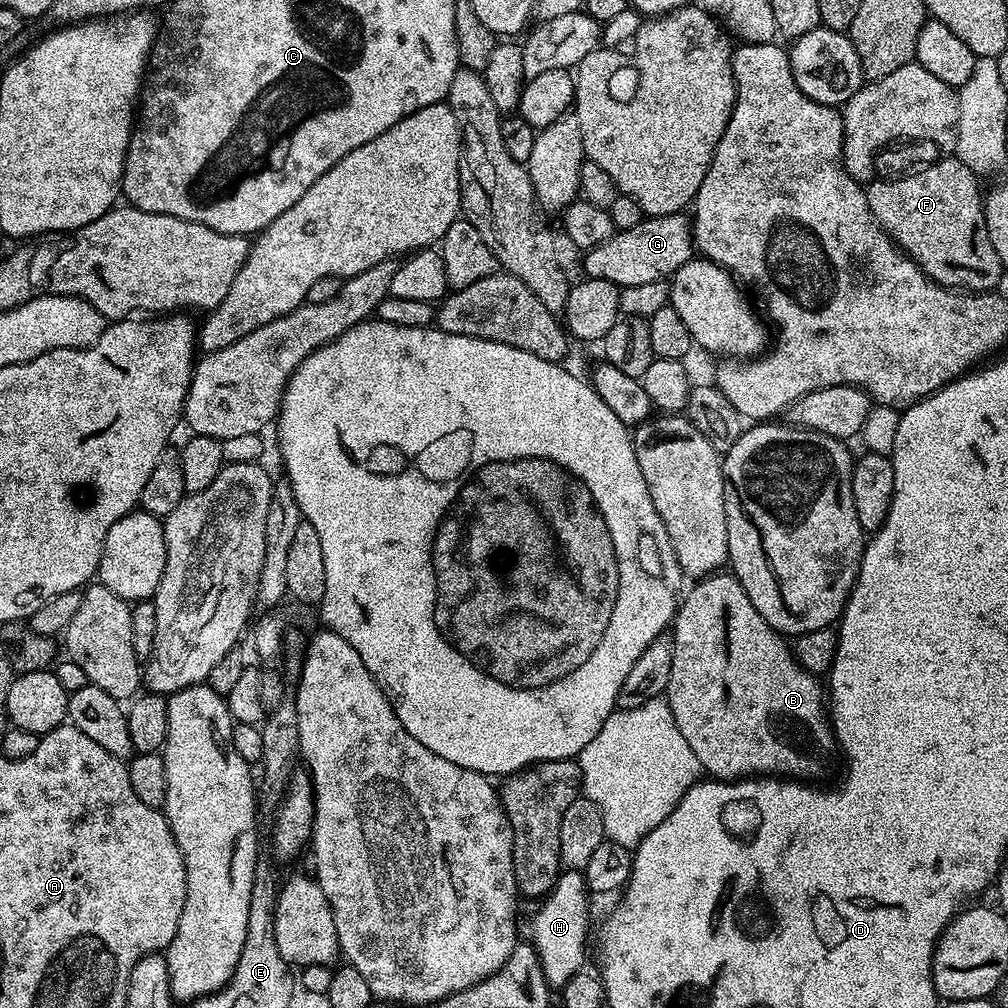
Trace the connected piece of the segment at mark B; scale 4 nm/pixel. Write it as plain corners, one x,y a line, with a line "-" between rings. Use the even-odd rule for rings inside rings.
721,570
713,575
697,579
696,584
683,597
682,603
677,607
672,637
672,665
670,666
670,682
666,699
670,710
674,714
674,722
678,730
682,730
682,738
690,742
690,750
698,758
701,769
709,777
717,780
735,782
745,778
795,778
801,782
815,781
815,776
828,764
828,759
834,752
834,733
830,723
829,713
826,711
826,692
813,673
808,672
796,661
795,651
790,647
789,641
781,633
770,627
754,610
753,603
746,598
746,588
735,575
727,576
727,571

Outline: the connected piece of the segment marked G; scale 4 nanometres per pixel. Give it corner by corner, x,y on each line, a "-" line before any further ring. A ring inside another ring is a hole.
675,212
665,216
650,216
642,222
638,222
638,226
633,226
630,230
617,232
615,236
610,237
602,246
587,249
583,256
583,275
585,277
608,280
619,289
626,286
639,286
641,282
668,280
686,261
693,259
692,221
684,212

